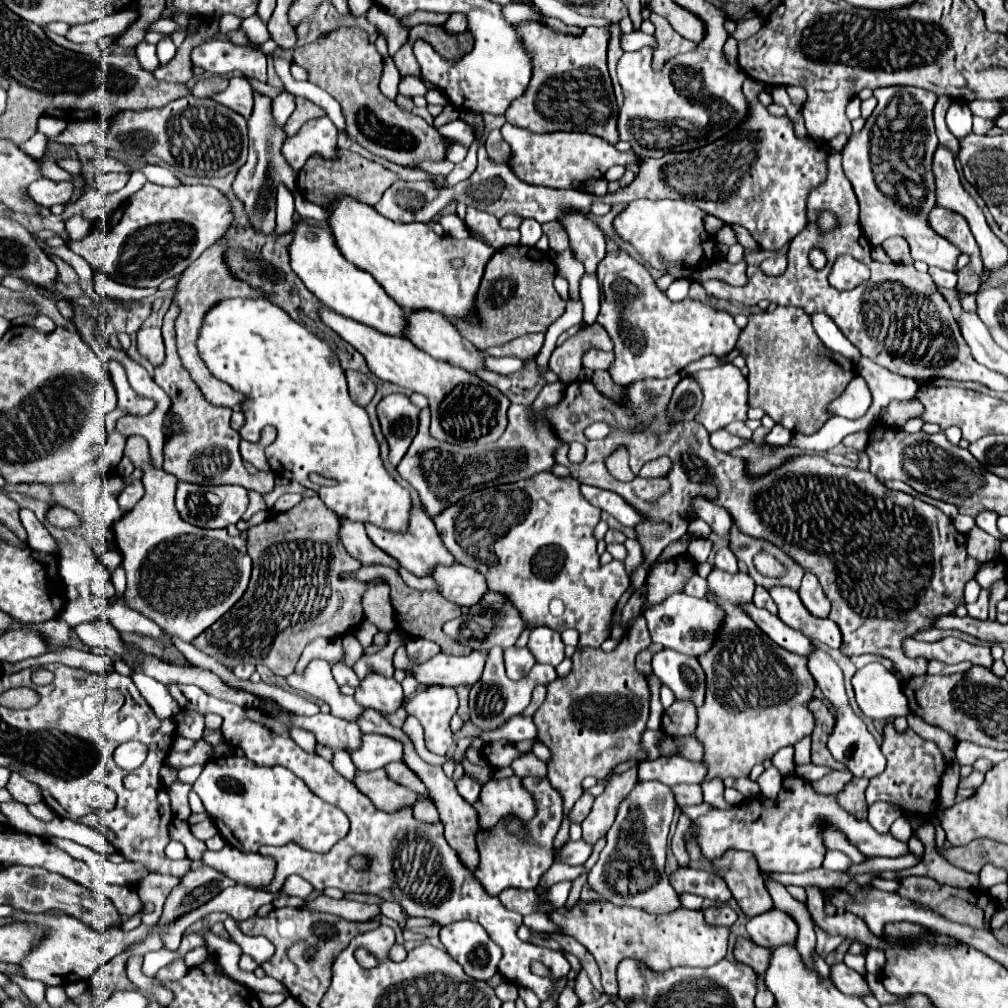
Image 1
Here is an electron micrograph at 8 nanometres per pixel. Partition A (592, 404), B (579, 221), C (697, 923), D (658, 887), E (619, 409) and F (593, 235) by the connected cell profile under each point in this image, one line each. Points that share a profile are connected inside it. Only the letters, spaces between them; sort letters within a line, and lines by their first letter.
A E
B F
C
D

